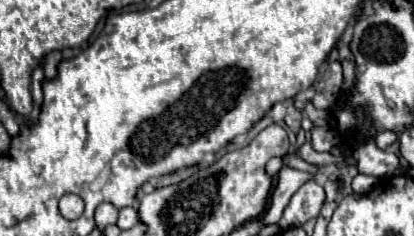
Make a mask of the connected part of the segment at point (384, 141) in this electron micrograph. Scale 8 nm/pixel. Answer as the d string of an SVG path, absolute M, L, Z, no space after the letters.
M378 131L374 135L374 143L378 149L386 149L394 141L396 141L396 133L392 133L392 131Z

